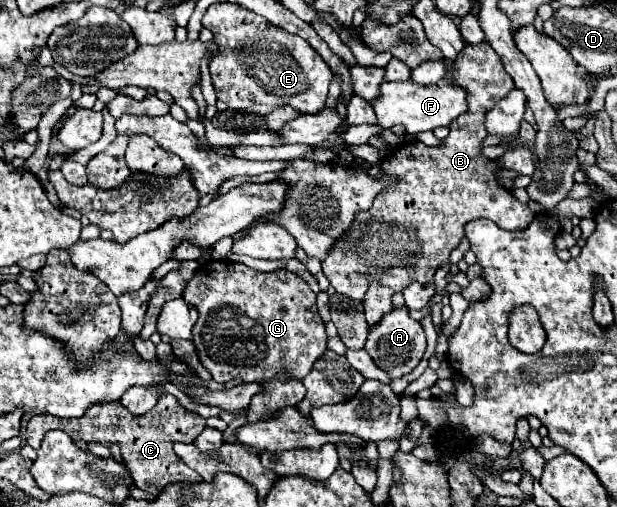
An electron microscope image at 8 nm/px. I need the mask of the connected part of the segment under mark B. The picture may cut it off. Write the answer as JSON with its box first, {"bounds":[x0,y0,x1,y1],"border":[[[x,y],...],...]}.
{"bounds":[323,41,533,301],"border":[[[487,41],[479,45],[465,45],[464,49],[455,59],[455,81],[467,89],[467,103],[469,109],[465,115],[457,117],[449,125],[451,133],[445,139],[441,147],[427,147],[423,143],[401,143],[391,149],[391,157],[383,161],[383,169],[395,173],[399,177],[399,185],[383,189],[375,199],[369,211],[359,213],[349,227],[349,231],[335,243],[327,259],[323,261],[323,273],[331,281],[337,293],[347,295],[355,301],[365,299],[365,289],[367,289],[367,277],[375,275],[383,285],[389,285],[393,291],[401,291],[409,281],[421,281],[427,283],[433,279],[437,267],[445,263],[451,255],[451,251],[459,245],[463,237],[463,227],[467,221],[487,217],[493,223],[497,223],[501,229],[525,229],[533,221],[533,213],[529,211],[527,205],[517,201],[511,191],[503,189],[497,183],[497,163],[489,161],[481,155],[481,141],[487,137],[485,131],[485,113],[493,109],[493,105],[505,97],[511,89],[515,89],[513,79],[505,73],[503,63],[495,51],[487,45]]]}

